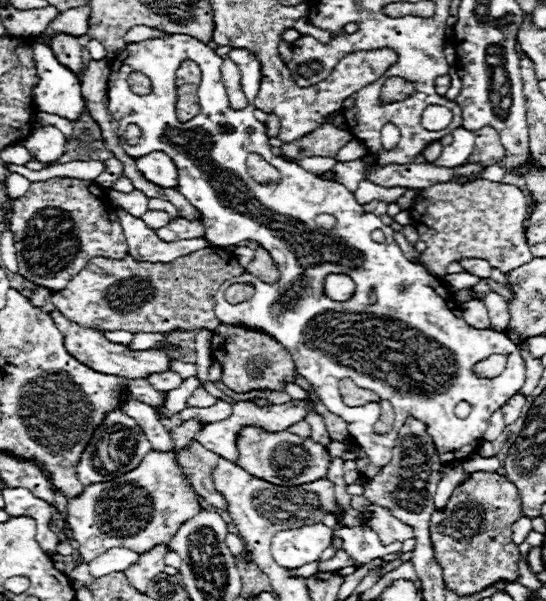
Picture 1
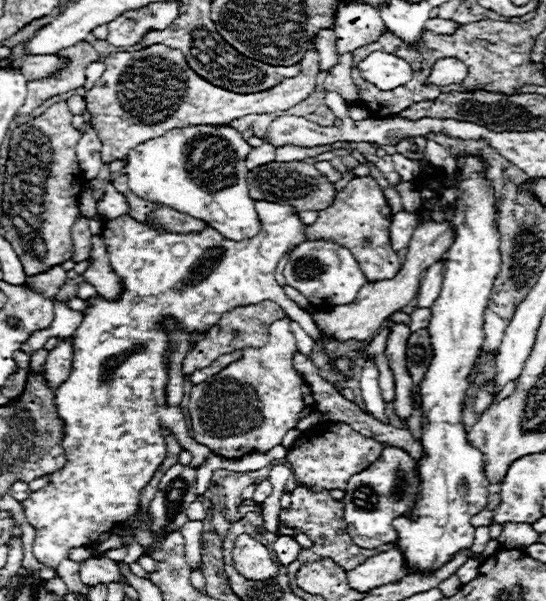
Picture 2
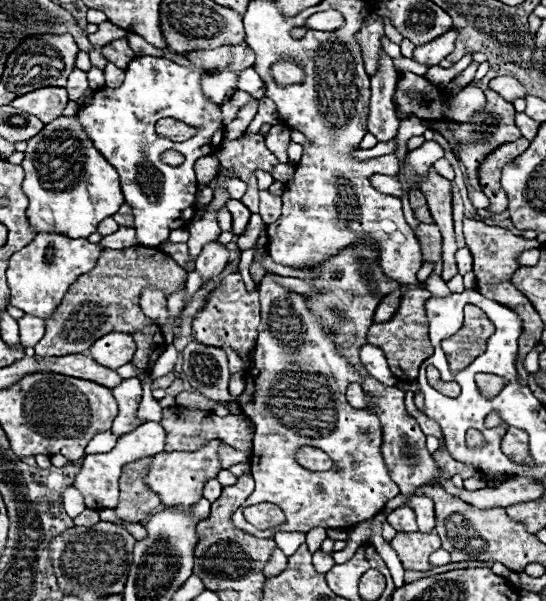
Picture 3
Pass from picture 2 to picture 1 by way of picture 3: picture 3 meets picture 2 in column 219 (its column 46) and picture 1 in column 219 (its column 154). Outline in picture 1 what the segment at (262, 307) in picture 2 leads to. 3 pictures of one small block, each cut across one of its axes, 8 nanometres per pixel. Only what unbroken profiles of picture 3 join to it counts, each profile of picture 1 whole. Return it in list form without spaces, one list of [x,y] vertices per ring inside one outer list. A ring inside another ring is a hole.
[[[204,248],[196,250],[188,256],[180,256],[172,262],[138,262],[130,254],[124,260],[112,258],[94,258],[78,276],[74,276],[62,290],[54,292],[52,304],[58,312],[62,312],[72,322],[94,328],[94,330],[126,330],[132,334],[138,332],[172,332],[172,330],[192,330],[192,328],[218,328],[218,318],[214,316],[214,294],[220,284],[230,280],[232,276],[242,274],[242,266],[238,264],[232,252],[222,248]]]

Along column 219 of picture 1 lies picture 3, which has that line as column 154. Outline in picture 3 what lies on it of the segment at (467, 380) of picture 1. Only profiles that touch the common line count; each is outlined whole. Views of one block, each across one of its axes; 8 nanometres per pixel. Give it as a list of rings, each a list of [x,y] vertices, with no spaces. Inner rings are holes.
[[[220,46],[214,50],[192,50],[188,62],[194,66],[180,66],[168,58],[136,56],[126,68],[126,80],[118,88],[102,88],[94,94],[90,106],[80,108],[80,122],[90,134],[94,146],[102,156],[118,170],[122,194],[126,204],[134,208],[134,228],[142,246],[156,246],[168,240],[170,232],[186,226],[196,210],[196,178],[194,162],[202,156],[210,156],[222,142],[224,124],[220,116],[220,104],[212,102],[202,90],[204,76],[216,76],[230,68],[234,62],[232,46]],[[154,70],[164,70],[164,84],[156,78]],[[172,96],[172,100],[168,98]],[[160,118],[176,118],[188,126],[200,128],[196,136],[184,142],[172,142],[156,136],[154,124]],[[154,132],[154,134],[146,134]],[[210,144],[210,152],[202,152],[202,146]],[[166,150],[176,150],[186,156],[184,164],[172,168],[162,162]],[[146,288],[146,290],[142,292],[140,306],[142,306],[142,310],[146,312],[146,316],[158,320],[160,328],[166,324],[166,320],[168,320],[168,308],[166,308],[166,298],[164,298],[164,294],[162,294],[160,290],[150,290],[150,288]]]

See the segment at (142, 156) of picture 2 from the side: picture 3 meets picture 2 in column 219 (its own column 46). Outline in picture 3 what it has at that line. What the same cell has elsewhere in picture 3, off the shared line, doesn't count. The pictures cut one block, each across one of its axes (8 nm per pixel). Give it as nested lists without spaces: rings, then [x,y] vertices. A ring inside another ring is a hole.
[[[78,114],[74,116],[60,116],[58,120],[44,126],[44,130],[26,140],[26,158],[22,162],[22,168],[26,172],[22,182],[22,192],[30,200],[28,206],[28,220],[34,226],[36,232],[60,232],[74,238],[88,238],[92,232],[96,232],[96,226],[118,212],[118,208],[124,204],[124,196],[120,190],[120,178],[112,164],[106,162],[106,158],[94,148],[94,142],[82,128]]]

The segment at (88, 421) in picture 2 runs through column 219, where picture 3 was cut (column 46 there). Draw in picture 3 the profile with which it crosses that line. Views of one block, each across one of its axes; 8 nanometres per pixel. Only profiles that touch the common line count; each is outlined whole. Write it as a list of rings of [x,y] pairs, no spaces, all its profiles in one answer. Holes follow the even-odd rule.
[[[57,233],[36,234],[26,248],[22,248],[10,258],[10,264],[6,270],[8,286],[12,294],[10,304],[24,310],[26,314],[48,320],[56,312],[70,284],[78,276],[90,272],[98,262],[100,254],[102,254],[102,246],[92,244],[86,238],[66,238],[65,235]]]

